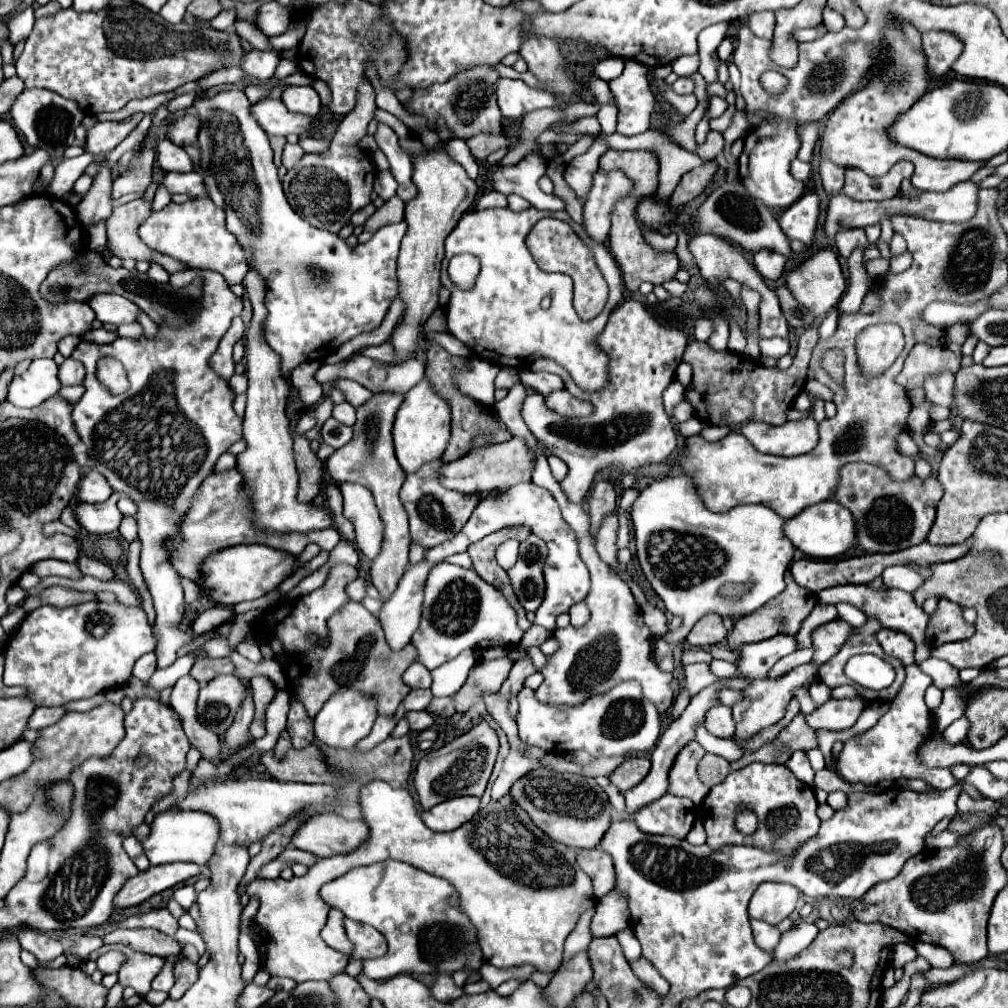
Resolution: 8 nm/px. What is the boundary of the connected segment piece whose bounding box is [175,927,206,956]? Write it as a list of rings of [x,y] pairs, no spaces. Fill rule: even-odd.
[[[179,927],[175,933],[175,938],[179,943],[190,943],[193,945],[202,956],[206,950],[205,943],[201,936],[196,931],[187,930],[185,928]]]

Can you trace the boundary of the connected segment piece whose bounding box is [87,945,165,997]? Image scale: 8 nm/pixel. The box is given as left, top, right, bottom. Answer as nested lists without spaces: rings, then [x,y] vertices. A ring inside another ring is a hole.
[[[103,945],[101,949],[89,953],[87,959],[95,961],[99,955],[103,955],[103,953],[111,951],[111,949],[119,949],[119,951],[123,951],[127,955],[127,963],[119,971],[119,983],[123,987],[133,987],[137,995],[145,997],[149,993],[149,989],[151,989],[153,977],[161,971],[164,965],[164,959],[145,953],[137,953],[137,951],[133,951],[131,947],[125,947],[125,945]]]

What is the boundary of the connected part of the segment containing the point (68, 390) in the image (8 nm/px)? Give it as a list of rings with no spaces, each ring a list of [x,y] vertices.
[[[73,385],[73,387],[63,387],[59,395],[63,395],[65,401],[69,401],[71,405],[75,405],[75,403],[79,403],[79,399],[83,397],[83,393],[85,393],[83,385]]]

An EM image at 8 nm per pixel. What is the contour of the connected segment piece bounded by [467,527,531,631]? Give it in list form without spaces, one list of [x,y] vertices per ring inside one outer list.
[[[523,527],[499,529],[499,531],[495,531],[495,533],[487,535],[485,539],[473,543],[473,545],[467,549],[467,553],[469,553],[471,559],[473,559],[473,569],[475,569],[487,583],[495,585],[497,589],[501,589],[501,591],[507,595],[509,603],[515,607],[515,611],[517,611],[517,615],[519,615],[519,627],[521,627],[523,631],[527,631],[527,629],[531,627],[531,623],[527,621],[525,609],[519,605],[519,599],[515,597],[515,591],[511,589],[511,581],[509,581],[509,577],[507,577],[507,571],[501,569],[499,563],[495,561],[495,551],[497,551],[497,547],[499,547],[503,541],[507,541],[507,539],[525,541],[529,535],[531,535],[531,531],[529,531],[529,529],[523,529]]]

